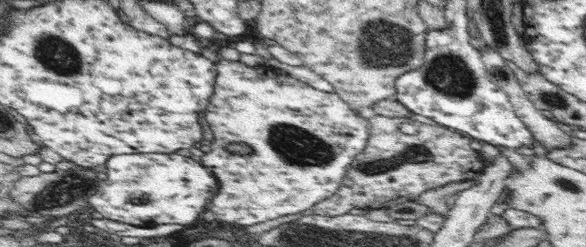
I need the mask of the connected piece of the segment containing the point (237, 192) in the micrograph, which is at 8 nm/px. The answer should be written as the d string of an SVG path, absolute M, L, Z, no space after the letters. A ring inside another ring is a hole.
M220 58L216 62L216 82L214 82L214 94L210 96L210 104L204 110L204 118L210 125L214 139L211 141L212 152L206 154L208 160L202 160L202 164L210 169L210 172L216 177L218 181L218 190L208 202L207 210L211 210L215 214L218 222L228 223L230 226L247 228L249 226L258 224L258 222L266 222L266 220L274 220L279 216L286 216L286 214L298 214L318 204L321 200L330 198L340 186L342 186L342 178L344 178L346 171L350 168L350 164L358 153L361 153L366 148L368 139L368 128L366 123L356 115L349 103L342 99L339 94L324 92L318 90L302 81L296 80L288 75L282 75L278 72L274 74L272 67L268 65L258 65L257 67L250 67L240 61L230 61ZM228 142L243 142L252 146L253 152L250 156L238 156L238 154L226 152L224 148Z

